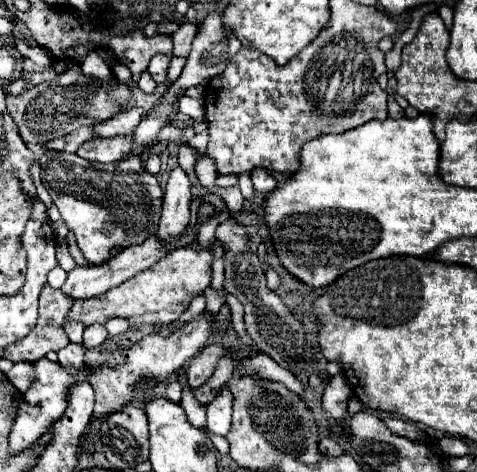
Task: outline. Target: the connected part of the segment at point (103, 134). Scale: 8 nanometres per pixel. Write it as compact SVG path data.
M124 108L114 118L106 120L104 124L96 124L92 128L94 138L114 138L114 136L126 136L130 134L140 120L144 120L146 112L142 108Z

